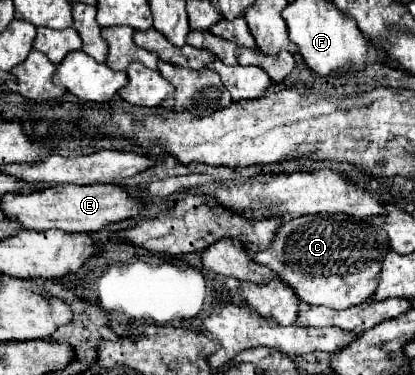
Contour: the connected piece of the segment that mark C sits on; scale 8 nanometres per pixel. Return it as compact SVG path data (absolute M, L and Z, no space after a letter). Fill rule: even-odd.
M343 213L305 215L283 223L271 249L259 251L255 255L255 261L271 267L283 279L283 283L295 289L295 293L303 303L325 305L331 309L349 309L353 305L361 305L371 299L371 295L375 293L375 279L379 275L379 267L389 251L391 245L387 243L387 233L367 219L351 219L349 215Z

